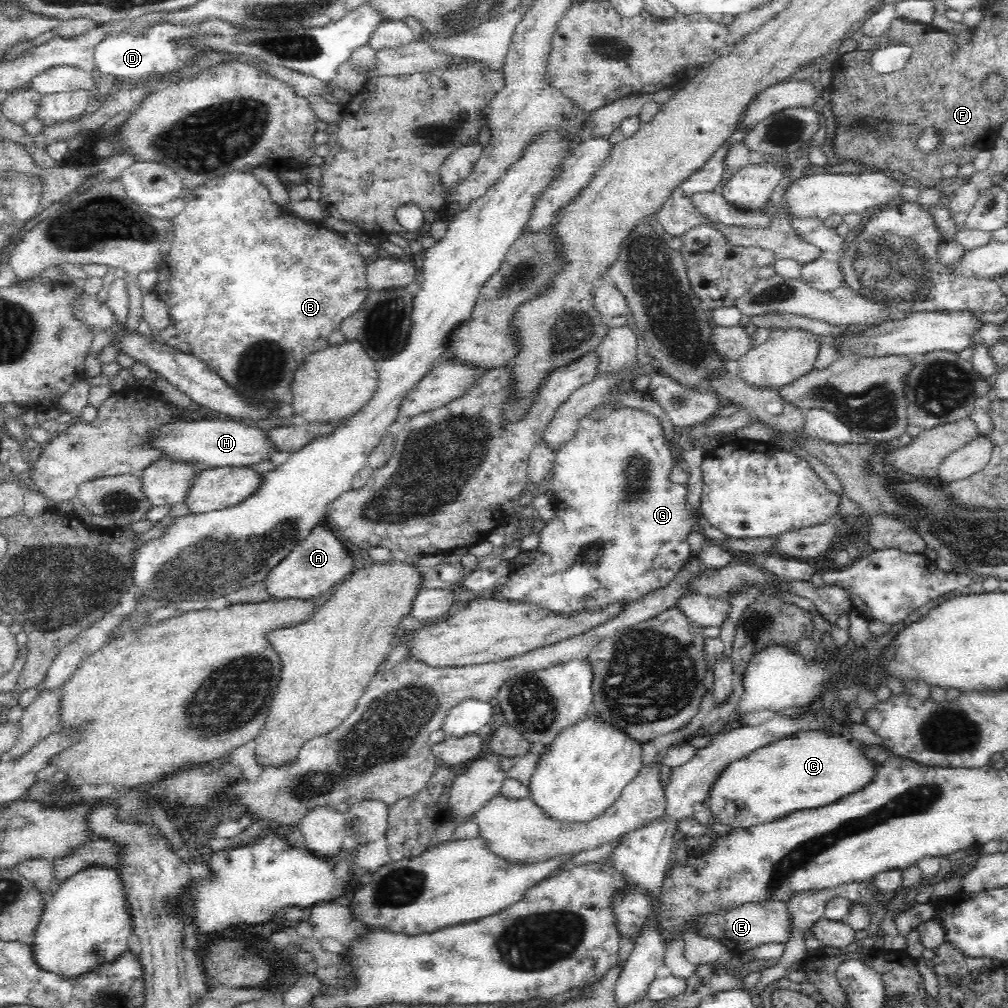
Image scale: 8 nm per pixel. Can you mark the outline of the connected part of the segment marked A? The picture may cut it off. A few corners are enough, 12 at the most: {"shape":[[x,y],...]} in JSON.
{"shape":[[325,516],[268,572],[272,598],[321,596],[354,570]]}

